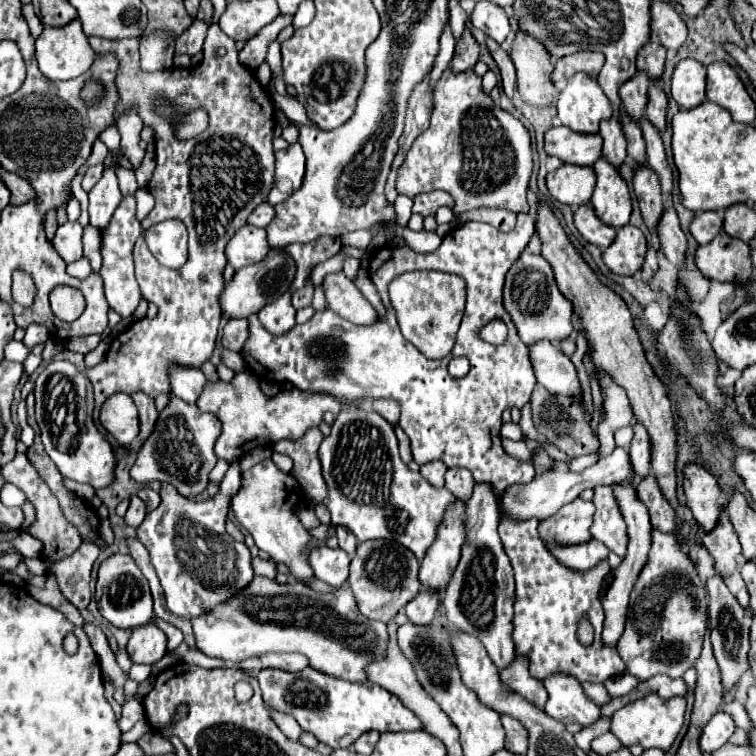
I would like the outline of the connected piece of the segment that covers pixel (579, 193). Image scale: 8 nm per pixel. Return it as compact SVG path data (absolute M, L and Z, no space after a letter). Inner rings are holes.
M562 164L556 172L546 176L546 186L550 194L568 206L588 204L592 198L592 190L596 184L594 168L576 166L576 164Z

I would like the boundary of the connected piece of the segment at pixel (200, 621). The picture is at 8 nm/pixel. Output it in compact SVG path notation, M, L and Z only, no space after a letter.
M254 576L252 582L232 594L228 602L222 602L220 606L208 610L198 618L192 618L192 628L196 634L196 644L206 656L220 658L232 664L264 652L300 652L310 660L312 668L348 682L366 682L366 668L370 666L370 662L386 658L386 648L390 640L384 622L376 622L360 614L350 588L344 586L334 594L320 594L298 582L278 584L276 580L264 576Z

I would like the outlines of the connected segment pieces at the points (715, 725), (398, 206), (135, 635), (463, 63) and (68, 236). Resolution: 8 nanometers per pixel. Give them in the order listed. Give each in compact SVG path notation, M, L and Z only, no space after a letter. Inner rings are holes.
M720 710L718 714L714 714L714 718L706 724L706 728L700 736L702 752L714 752L714 750L722 748L734 734L734 730L736 730L734 718L728 712Z
M398 196L394 202L394 210L396 210L396 223L407 226L408 218L412 214L412 200L408 196Z
M154 624L134 628L126 650L134 664L156 664L166 654L166 634Z
M466 28L456 42L456 52L452 58L452 70L464 72L464 70L474 68L476 62L478 62L478 42L470 34L470 30Z
M66 222L58 226L52 244L66 262L82 258L82 226L78 222Z

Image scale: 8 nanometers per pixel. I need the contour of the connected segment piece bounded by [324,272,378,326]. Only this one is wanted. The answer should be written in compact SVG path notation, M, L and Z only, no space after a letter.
M344 272L328 274L324 280L324 288L328 308L334 310L340 318L360 326L370 326L378 320L372 304L362 296L356 284L344 276Z

